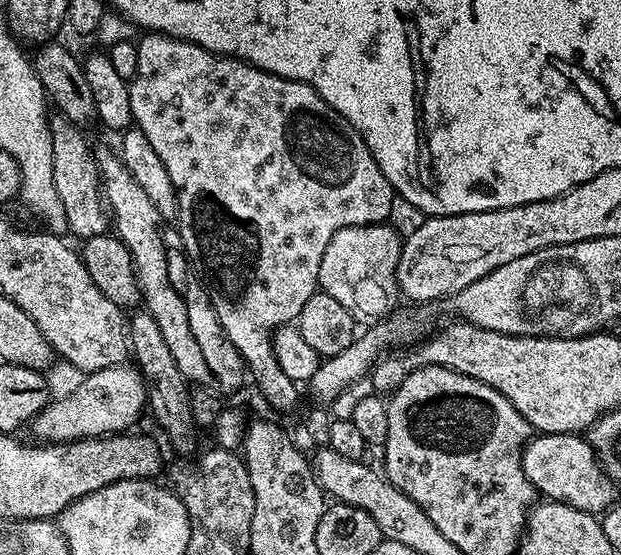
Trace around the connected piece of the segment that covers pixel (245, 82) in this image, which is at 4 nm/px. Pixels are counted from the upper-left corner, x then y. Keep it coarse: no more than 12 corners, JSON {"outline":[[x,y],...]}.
{"outline":[[149,31],[133,125],[262,399],[387,175],[307,83]]}

